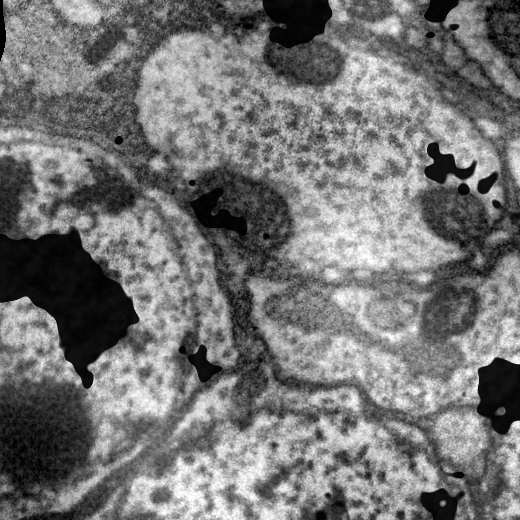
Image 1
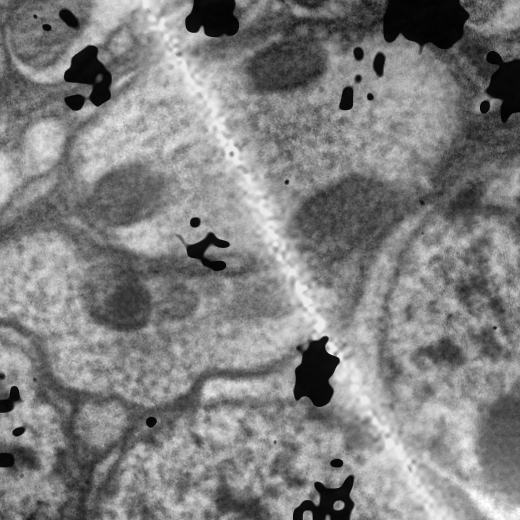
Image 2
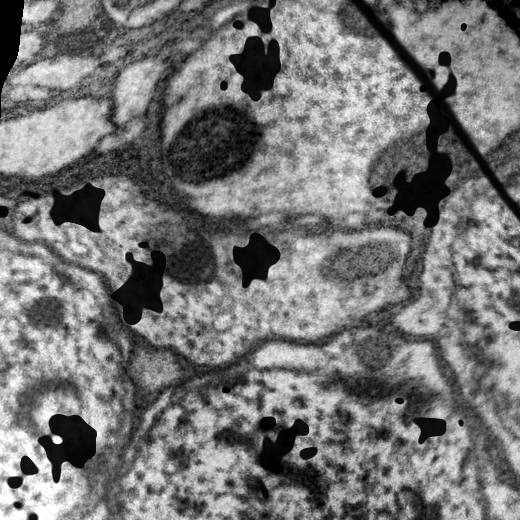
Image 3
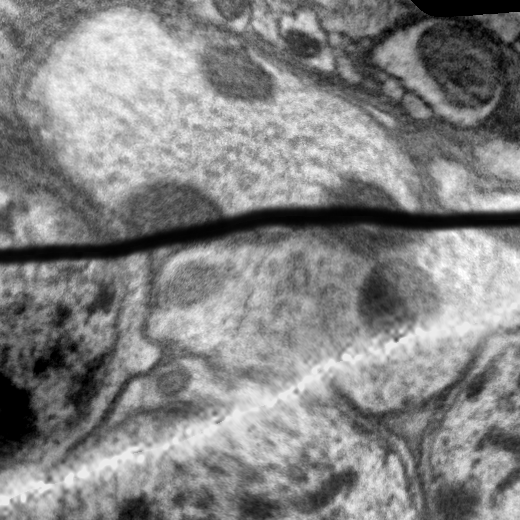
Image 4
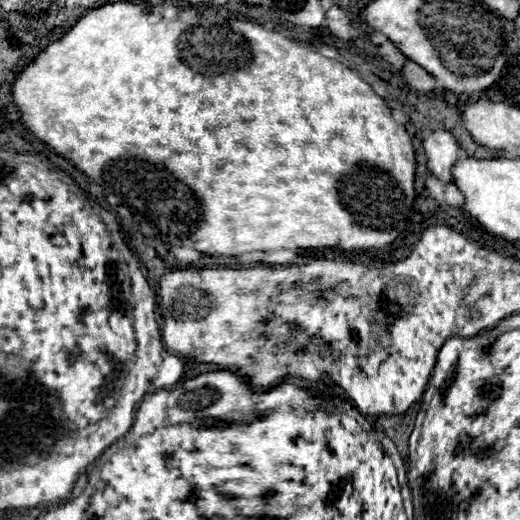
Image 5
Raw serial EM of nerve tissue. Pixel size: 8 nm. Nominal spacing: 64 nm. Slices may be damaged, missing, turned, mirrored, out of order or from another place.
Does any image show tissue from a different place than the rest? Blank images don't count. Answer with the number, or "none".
none

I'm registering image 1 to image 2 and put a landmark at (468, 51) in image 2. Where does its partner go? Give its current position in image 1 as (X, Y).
(115, 37)

